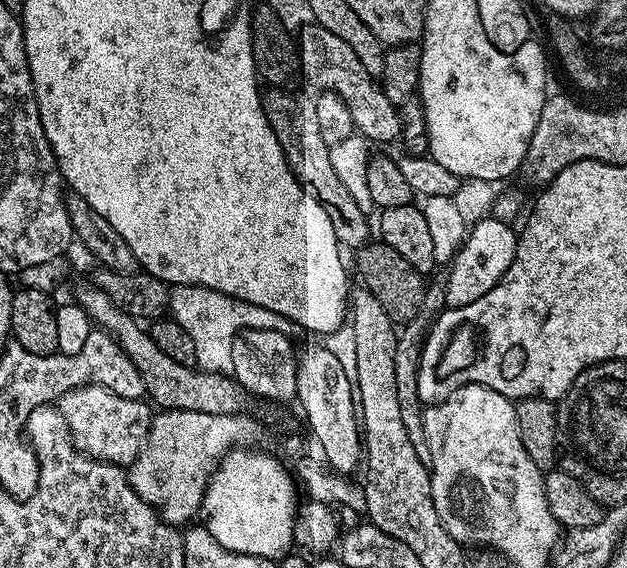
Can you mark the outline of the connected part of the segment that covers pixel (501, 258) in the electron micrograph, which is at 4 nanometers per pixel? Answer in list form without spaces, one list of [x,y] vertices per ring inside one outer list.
[[[487,217],[479,220],[467,230],[466,240],[462,242],[462,248],[455,255],[453,263],[449,264],[450,276],[444,279],[446,307],[463,307],[480,297],[484,297],[484,293],[488,293],[488,289],[496,286],[504,277],[504,273],[508,273],[508,265],[512,265],[518,248],[518,235],[512,228],[514,227],[509,222]]]

